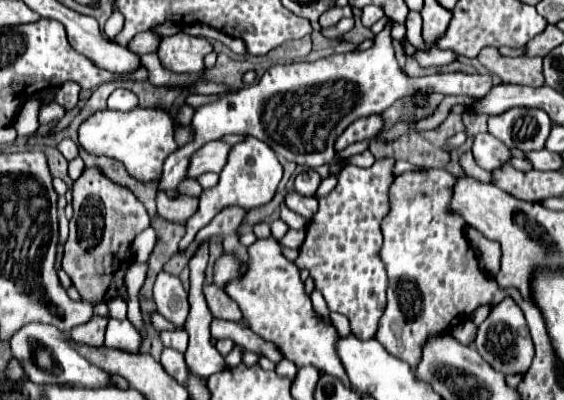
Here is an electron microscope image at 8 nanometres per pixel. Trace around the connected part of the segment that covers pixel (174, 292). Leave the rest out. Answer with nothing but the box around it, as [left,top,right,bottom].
[154,272,188,326]

